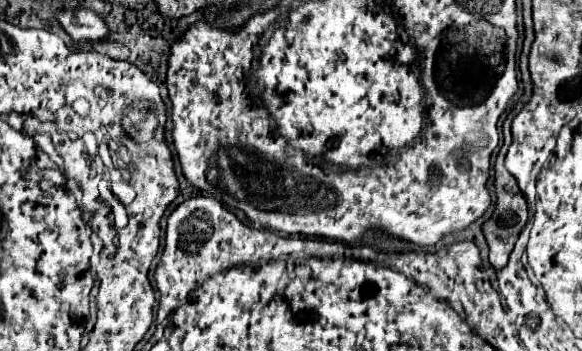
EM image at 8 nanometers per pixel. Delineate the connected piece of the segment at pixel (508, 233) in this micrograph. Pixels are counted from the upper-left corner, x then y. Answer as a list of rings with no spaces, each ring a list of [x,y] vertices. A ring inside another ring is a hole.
[[[503,155],[497,157],[497,163],[495,163],[495,187],[497,187],[497,205],[495,205],[495,211],[493,215],[489,217],[489,221],[483,225],[483,233],[485,233],[485,239],[489,243],[489,261],[493,263],[495,269],[503,269],[509,261],[509,255],[513,251],[513,245],[521,233],[521,229],[525,227],[527,219],[529,219],[529,211],[527,211],[527,201],[515,181],[515,177],[505,169],[503,165]]]

